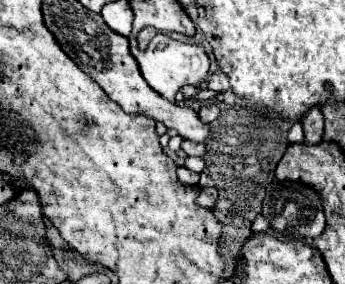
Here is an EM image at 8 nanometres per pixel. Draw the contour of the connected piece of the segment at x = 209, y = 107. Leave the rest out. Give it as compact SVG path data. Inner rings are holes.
M206 103L206 105L198 111L198 115L202 115L202 117L200 117L202 121L212 123L212 121L220 115L220 107L218 107L218 103Z

